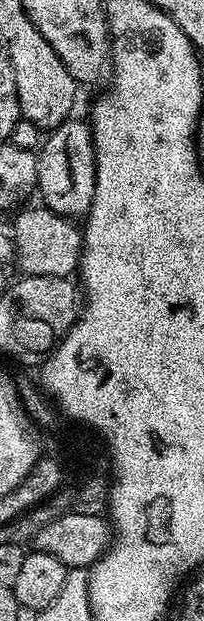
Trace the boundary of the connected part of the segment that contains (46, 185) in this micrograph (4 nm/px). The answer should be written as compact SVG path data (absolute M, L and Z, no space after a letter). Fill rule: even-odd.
M71 117L59 127L53 128L45 136L37 156L36 191L39 196L42 194L41 206L65 219L77 220L87 215L92 205L92 197L96 193L96 157L89 122L82 120L81 123L77 117Z

